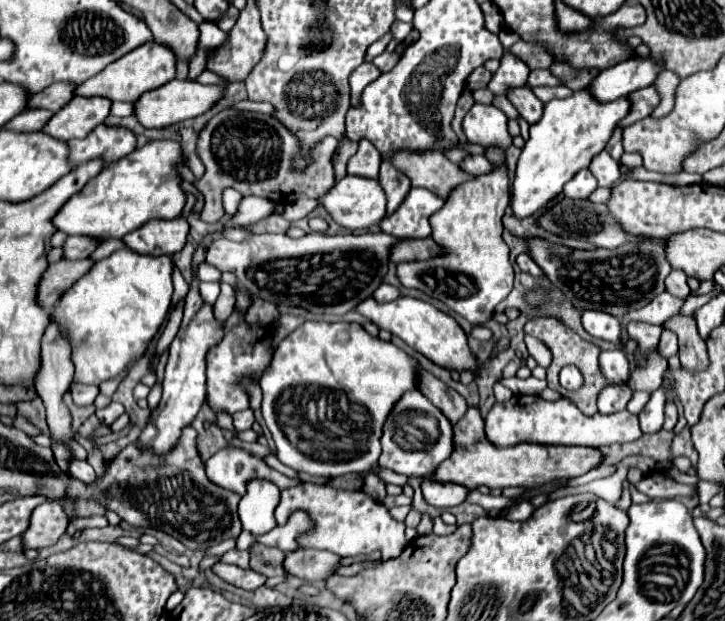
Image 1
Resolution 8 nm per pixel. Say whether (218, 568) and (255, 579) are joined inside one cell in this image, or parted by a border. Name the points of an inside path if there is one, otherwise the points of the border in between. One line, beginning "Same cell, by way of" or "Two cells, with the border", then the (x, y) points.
Same cell, by way of (238, 577)

